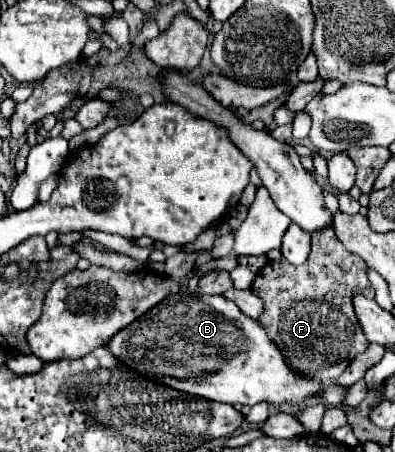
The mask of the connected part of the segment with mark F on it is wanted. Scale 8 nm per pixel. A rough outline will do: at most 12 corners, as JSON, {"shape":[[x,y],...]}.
{"shape":[[334,229],[300,267],[250,287],[294,371],[336,385],[368,341],[352,295],[374,289]]}

